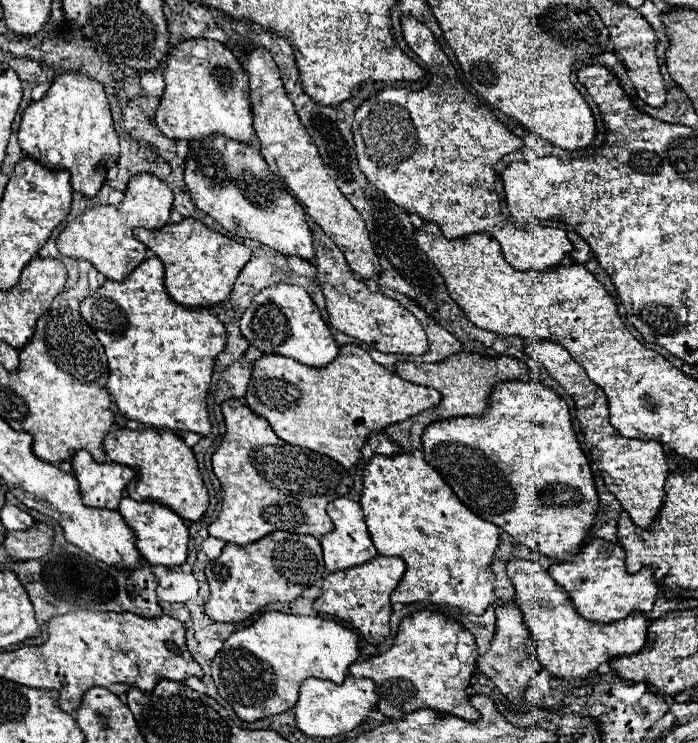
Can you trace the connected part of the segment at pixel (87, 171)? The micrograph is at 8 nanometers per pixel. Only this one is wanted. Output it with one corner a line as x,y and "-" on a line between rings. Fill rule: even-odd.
83,74
57,76
49,92
39,102
31,102
25,108
21,116
21,124
19,124
19,146
35,162
51,170
67,170
71,174
73,192
93,198
103,186
109,166
115,166
119,158
119,136
113,128
113,118
111,118
111,110
109,110
103,86

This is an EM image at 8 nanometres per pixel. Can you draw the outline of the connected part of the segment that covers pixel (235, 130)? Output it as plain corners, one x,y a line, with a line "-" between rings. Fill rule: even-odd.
185,40
181,42
175,52
165,62
165,92
161,96
161,104
157,108
157,126
169,140
203,140
209,136
225,136
229,140
253,144
255,128
253,128
253,108
251,108
251,88
249,88
249,74
245,72
243,64
233,56
233,52
215,40

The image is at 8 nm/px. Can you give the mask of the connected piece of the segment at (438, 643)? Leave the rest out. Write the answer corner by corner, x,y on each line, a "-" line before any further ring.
421,610
419,614
401,620
393,646
387,652
371,656
365,662
353,662
349,666
349,674
353,674
355,678
371,678
375,682
375,692
379,696
377,710
385,716
405,716
419,708
433,708
439,714
451,714
473,722
479,718
479,712
469,704
465,688
469,686
467,680
471,680
475,672
475,662
477,662
477,644
467,628
463,628
461,624
439,612

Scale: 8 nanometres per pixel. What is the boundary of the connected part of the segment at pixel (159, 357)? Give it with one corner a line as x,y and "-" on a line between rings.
149,256
123,282
107,280
93,296
85,298
79,308
81,316
97,334
109,360
107,392
115,398
119,410
137,422
155,428
195,432
199,436
211,434
211,420
207,414
207,392
211,386
213,364
225,350
225,330
209,308
187,308
169,298
163,286
163,264
157,256

